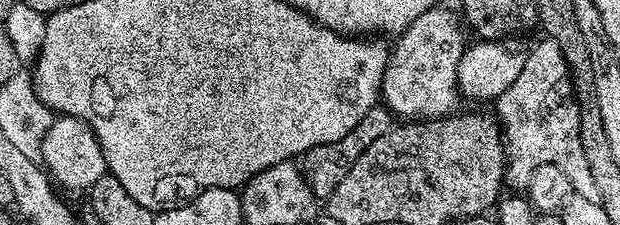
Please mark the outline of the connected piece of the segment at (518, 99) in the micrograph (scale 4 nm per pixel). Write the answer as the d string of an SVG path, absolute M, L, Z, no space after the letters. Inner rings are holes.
M544 37L543 42L536 44L532 50L529 50L525 64L521 68L521 76L517 76L517 80L513 80L513 84L509 84L509 88L503 93L500 98L494 99L493 107L494 113L497 115L497 121L501 127L501 133L505 139L505 182L508 187L512 186L512 191L523 192L526 191L527 185L530 183L530 176L532 172L541 164L553 164L561 168L571 181L572 191L577 192L578 197L585 200L593 200L598 202L599 193L597 192L597 184L593 184L593 176L589 172L589 164L585 164L585 152L581 148L581 136L579 135L579 103L575 100L575 87L571 85L571 73L565 64L565 56L561 56L561 48L557 48L557 44L553 44L553 40L549 37Z

